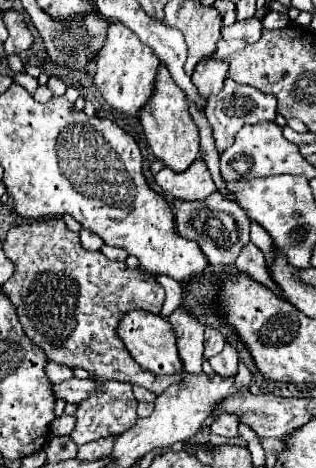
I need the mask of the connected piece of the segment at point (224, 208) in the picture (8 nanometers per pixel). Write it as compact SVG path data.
M214 192L200 202L184 202L184 200L176 202L174 222L176 222L176 232L188 240L198 242L206 260L214 266L234 264L242 246L250 242L248 216L244 214L244 210L240 210L232 200L228 200L220 192Z

